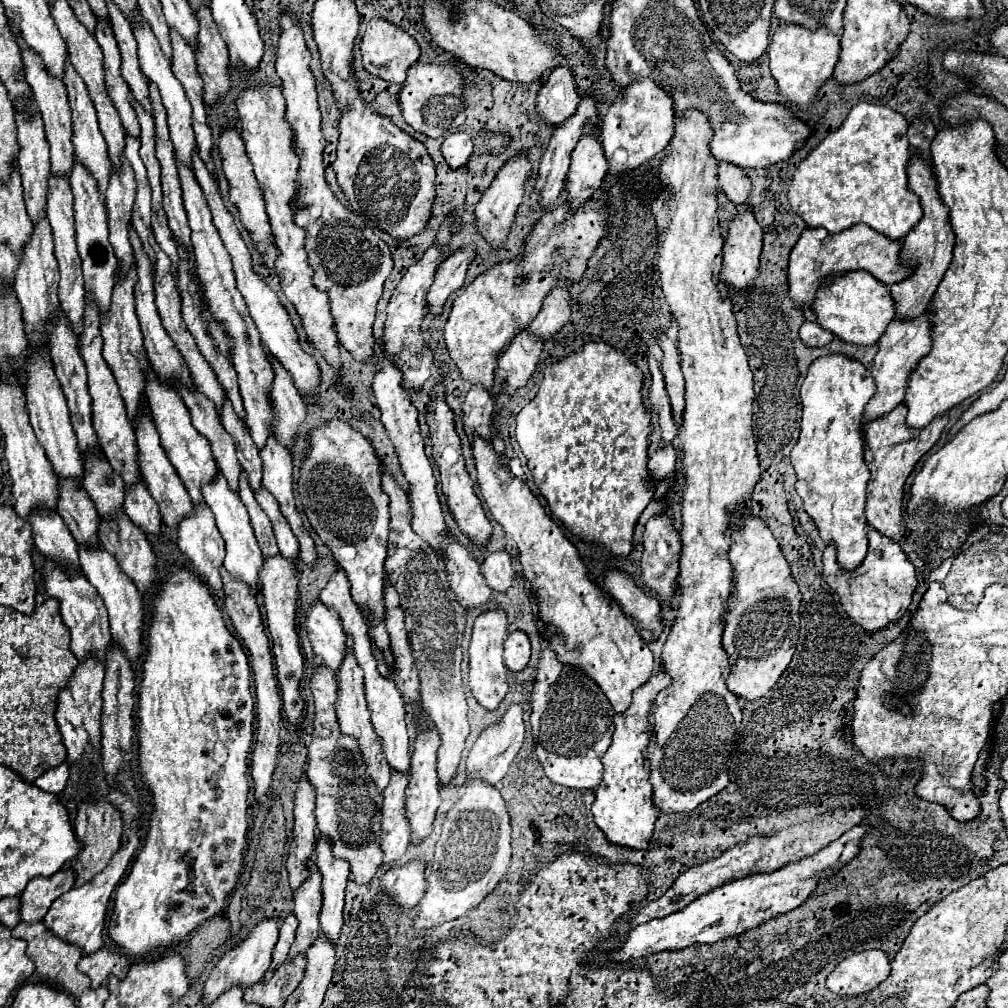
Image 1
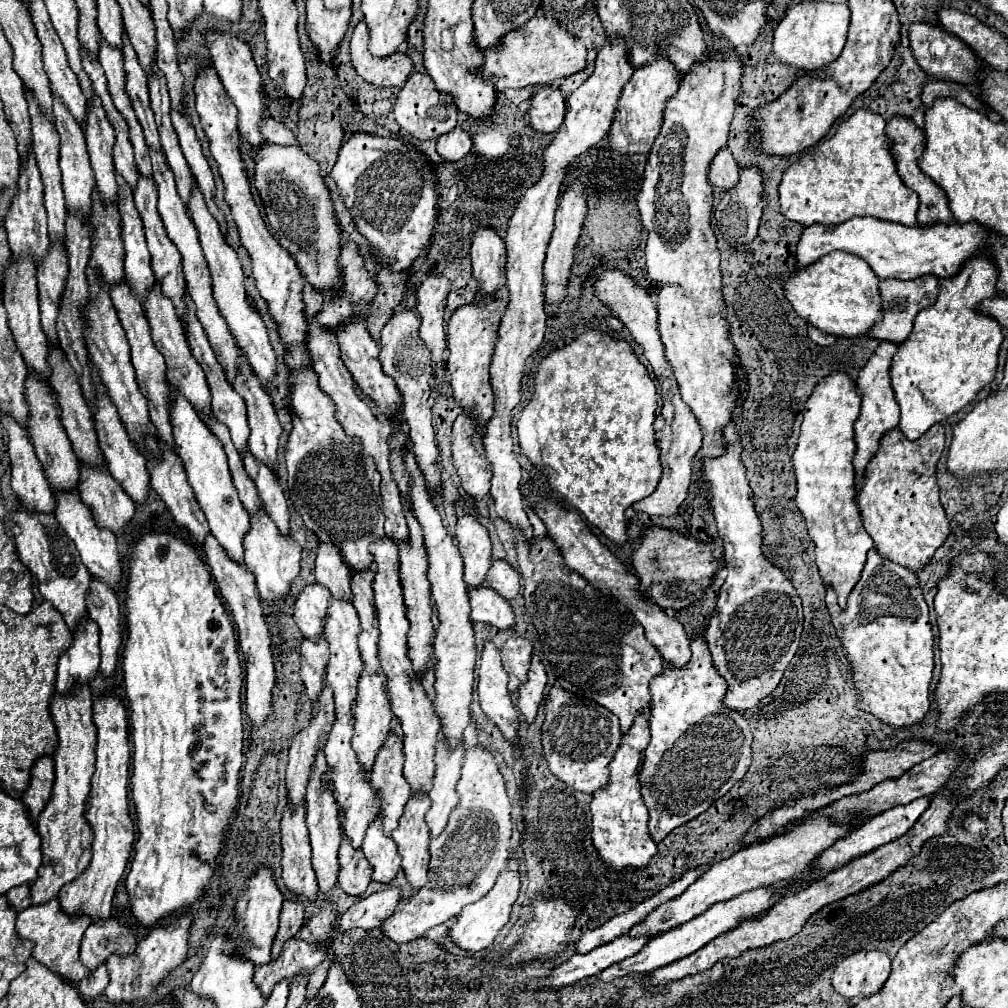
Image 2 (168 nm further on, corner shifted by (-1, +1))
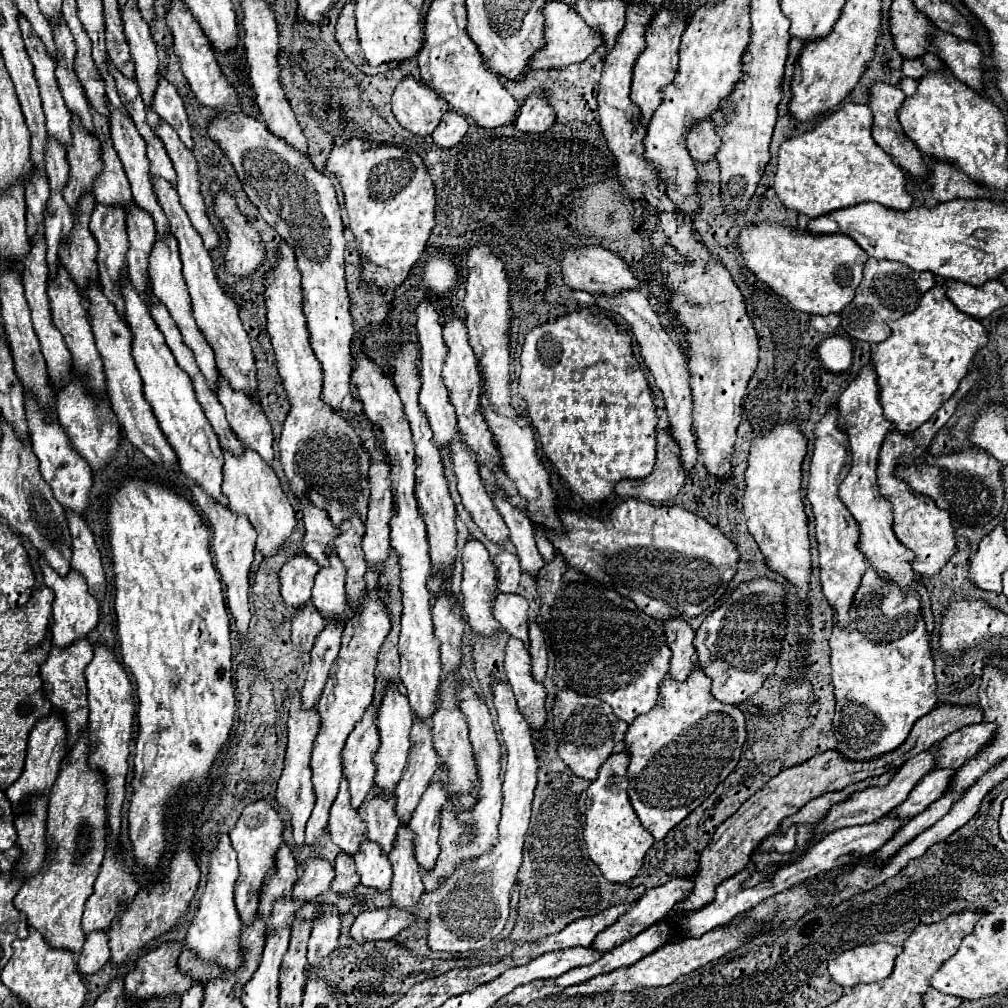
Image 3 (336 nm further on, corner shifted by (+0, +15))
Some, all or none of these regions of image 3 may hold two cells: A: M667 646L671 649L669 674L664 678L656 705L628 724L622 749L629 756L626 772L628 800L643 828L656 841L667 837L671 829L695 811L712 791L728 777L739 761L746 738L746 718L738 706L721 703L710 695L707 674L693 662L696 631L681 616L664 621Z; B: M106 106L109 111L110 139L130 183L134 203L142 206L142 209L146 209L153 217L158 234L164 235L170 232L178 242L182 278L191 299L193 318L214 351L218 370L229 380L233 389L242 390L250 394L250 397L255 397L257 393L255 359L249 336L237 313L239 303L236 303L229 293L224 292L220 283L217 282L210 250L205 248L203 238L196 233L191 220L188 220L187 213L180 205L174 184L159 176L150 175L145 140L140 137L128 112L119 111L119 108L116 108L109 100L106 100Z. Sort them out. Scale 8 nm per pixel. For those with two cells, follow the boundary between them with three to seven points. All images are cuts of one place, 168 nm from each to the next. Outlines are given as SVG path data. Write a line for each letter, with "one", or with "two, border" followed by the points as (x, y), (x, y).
A: two, border (695, 665), (691, 674), (682, 681), (667, 677)
B: two, border (150, 175), (151, 191), (166, 217), (170, 231)

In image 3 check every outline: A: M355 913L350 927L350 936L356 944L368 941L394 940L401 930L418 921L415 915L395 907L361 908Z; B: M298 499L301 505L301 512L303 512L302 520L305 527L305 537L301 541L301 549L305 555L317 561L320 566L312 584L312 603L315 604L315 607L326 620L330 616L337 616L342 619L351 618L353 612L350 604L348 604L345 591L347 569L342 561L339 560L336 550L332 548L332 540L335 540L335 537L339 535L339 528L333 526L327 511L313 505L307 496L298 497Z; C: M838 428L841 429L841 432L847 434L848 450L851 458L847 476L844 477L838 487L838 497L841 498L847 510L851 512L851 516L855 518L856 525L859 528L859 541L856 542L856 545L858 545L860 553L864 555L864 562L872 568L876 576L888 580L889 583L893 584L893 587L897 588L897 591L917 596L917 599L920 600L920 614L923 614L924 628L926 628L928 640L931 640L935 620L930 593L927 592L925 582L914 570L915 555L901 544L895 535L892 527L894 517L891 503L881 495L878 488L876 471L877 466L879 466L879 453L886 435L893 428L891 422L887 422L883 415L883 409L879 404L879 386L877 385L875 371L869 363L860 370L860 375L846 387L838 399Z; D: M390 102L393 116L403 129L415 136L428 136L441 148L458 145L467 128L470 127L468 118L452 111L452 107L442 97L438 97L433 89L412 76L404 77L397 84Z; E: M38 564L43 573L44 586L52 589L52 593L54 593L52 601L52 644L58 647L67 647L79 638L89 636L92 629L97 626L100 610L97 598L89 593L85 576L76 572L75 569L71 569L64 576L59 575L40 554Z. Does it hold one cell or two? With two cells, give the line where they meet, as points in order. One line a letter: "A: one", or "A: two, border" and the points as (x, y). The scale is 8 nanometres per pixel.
A: one
B: two, border (331, 546), (329, 545), (324, 551), (327, 563), (320, 567)
C: one
D: two, border (451, 110), (449, 109), (441, 117), (429, 136)
E: one

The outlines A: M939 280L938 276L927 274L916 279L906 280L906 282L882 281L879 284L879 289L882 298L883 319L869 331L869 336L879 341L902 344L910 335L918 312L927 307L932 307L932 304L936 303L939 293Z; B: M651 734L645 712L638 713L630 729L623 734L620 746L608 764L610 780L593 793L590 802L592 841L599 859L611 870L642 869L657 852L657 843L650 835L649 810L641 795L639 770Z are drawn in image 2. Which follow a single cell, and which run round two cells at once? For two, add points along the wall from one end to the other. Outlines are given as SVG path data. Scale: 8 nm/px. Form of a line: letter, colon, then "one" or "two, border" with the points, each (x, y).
A: one
B: one

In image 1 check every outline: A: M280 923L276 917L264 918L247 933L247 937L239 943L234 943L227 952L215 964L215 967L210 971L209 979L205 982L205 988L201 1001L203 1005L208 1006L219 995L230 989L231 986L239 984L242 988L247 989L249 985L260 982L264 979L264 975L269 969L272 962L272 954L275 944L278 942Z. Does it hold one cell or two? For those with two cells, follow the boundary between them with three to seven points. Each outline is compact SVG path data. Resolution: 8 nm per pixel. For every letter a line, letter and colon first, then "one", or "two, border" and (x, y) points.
A: one

